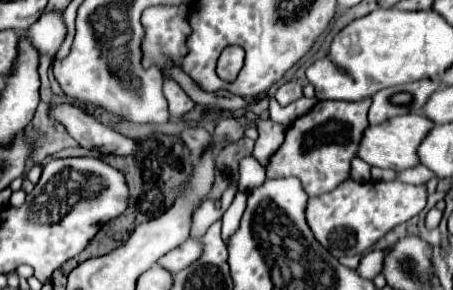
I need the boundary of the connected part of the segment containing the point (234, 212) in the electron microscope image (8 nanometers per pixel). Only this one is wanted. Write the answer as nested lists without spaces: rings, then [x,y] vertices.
[[[237,192],[235,200],[231,202],[231,206],[225,210],[225,214],[221,218],[221,222],[223,222],[223,240],[225,242],[229,242],[229,236],[235,234],[235,230],[239,228],[241,216],[245,212],[245,200],[247,200],[247,196],[241,194],[241,192]]]

